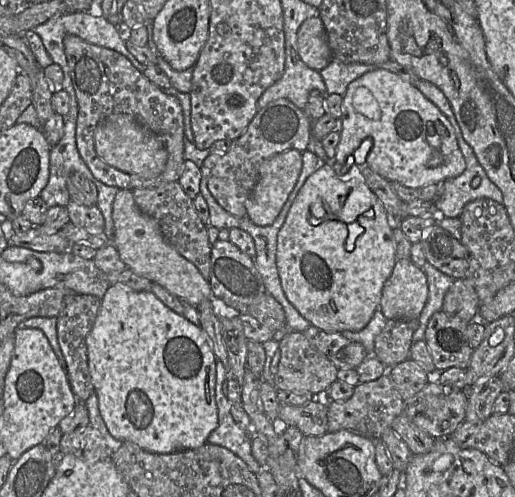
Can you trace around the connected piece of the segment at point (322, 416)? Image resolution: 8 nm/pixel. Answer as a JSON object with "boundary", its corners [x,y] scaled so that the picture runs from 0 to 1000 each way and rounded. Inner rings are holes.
{"boundary":[[[619,789],[588,815],[544,813],[540,841],[579,861],[590,877],[621,877],[637,869],[639,807],[631,789]]]}

